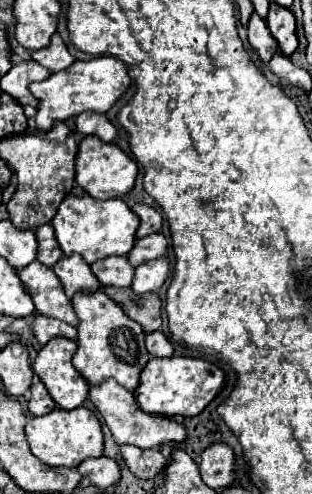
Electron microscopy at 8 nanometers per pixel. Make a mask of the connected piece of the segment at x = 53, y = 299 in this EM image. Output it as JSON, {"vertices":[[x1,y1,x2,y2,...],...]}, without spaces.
{"vertices":[[32,261,28,267,18,271,18,275,32,295,32,301,40,315,60,319,72,327,78,327,80,321,72,309,72,303,64,295,62,283,56,279,52,269,48,269,40,261]]}

